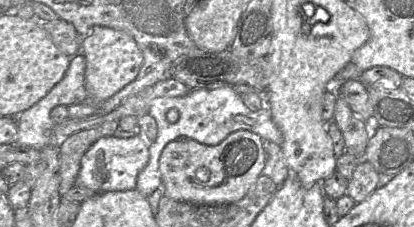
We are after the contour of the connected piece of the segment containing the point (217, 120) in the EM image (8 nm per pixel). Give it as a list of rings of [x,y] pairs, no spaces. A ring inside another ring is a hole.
[[[230,85],[211,89],[195,88],[184,96],[155,98],[149,103],[148,114],[156,121],[158,133],[156,139],[149,144],[148,162],[137,175],[135,189],[145,197],[162,186],[159,158],[168,142],[190,138],[202,144],[217,145],[230,133],[238,130],[249,130],[258,134],[263,140],[270,140],[270,132],[265,126],[269,125],[269,120],[273,125],[272,115],[267,106],[257,111],[249,110],[241,95]],[[170,109],[176,109],[179,113],[174,123],[170,123],[166,118],[166,113]]]

